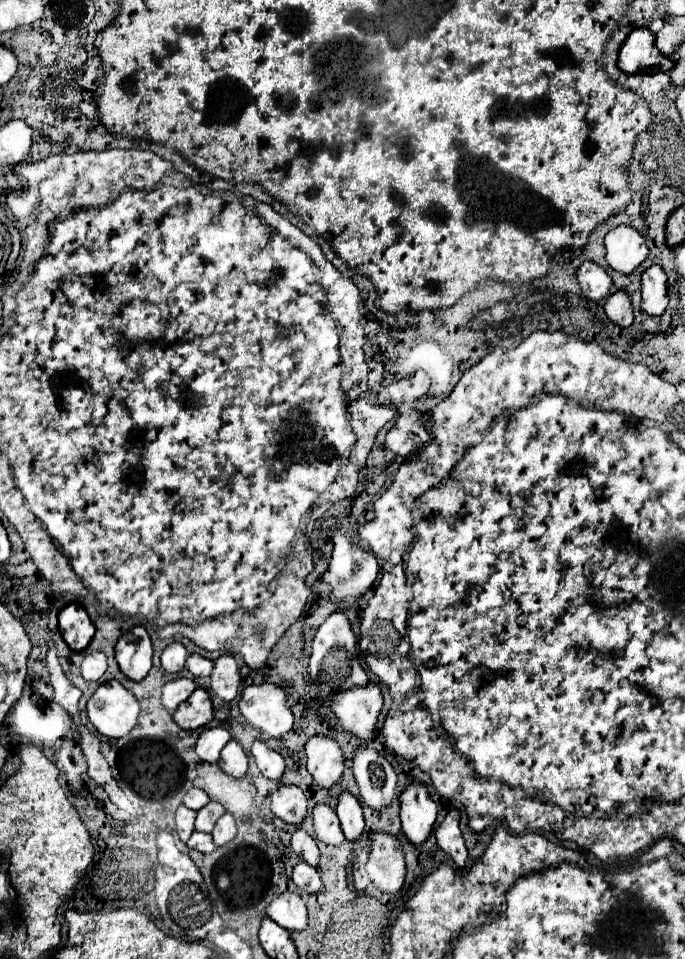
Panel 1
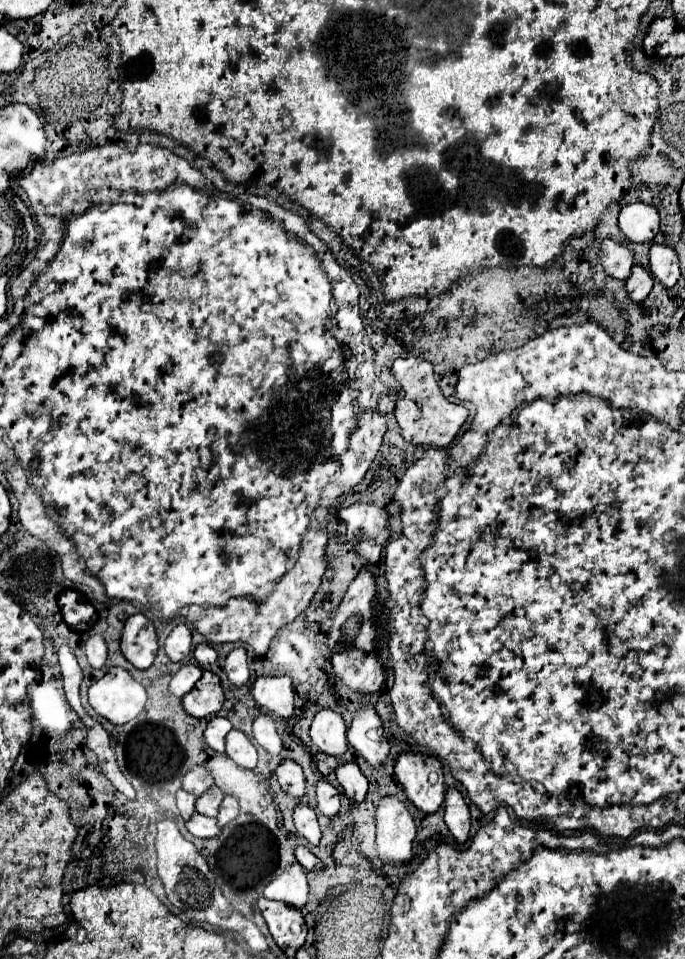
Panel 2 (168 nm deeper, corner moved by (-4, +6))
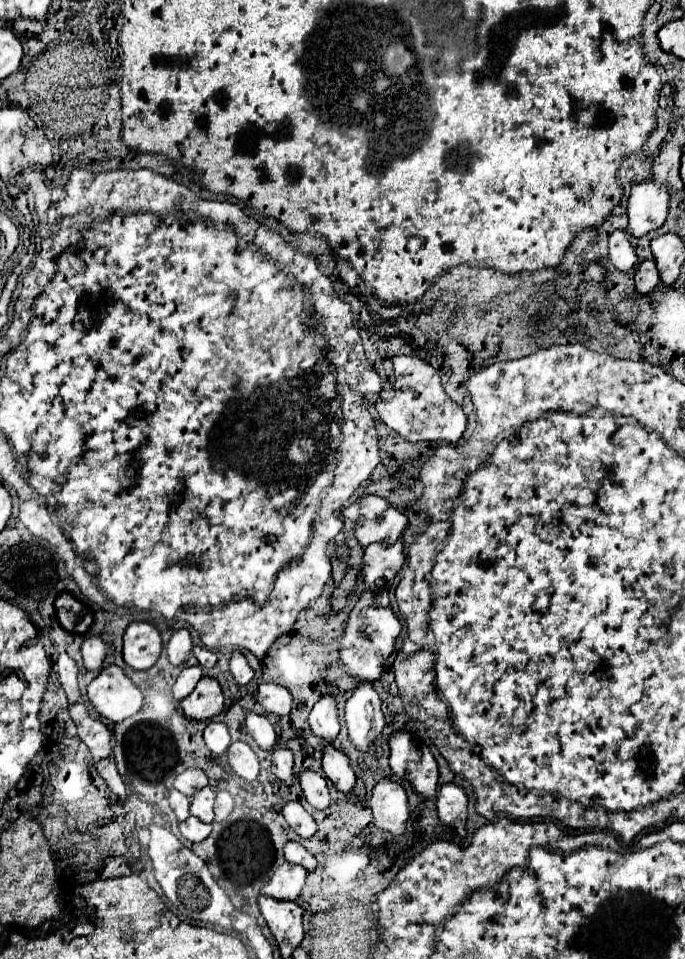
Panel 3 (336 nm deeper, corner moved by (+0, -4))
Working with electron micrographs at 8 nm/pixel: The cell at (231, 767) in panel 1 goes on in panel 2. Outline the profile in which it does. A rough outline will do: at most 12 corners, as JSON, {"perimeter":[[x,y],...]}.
{"perimeter":[[240,730],[226,736],[226,754],[240,766],[256,768],[258,754]]}

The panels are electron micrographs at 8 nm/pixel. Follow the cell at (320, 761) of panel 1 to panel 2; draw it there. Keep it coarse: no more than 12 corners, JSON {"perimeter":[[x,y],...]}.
{"perimeter":[[318,710],[310,738],[324,754],[346,752],[344,718]]}

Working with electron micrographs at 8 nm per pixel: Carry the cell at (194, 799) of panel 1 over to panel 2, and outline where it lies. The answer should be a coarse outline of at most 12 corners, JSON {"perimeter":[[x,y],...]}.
{"perimeter":[[204,766],[184,774],[182,788],[200,796],[214,784]]}

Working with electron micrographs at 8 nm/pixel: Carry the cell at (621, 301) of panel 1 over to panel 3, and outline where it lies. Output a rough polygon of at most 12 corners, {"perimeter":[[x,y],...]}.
{"perimeter":[[654,260],[636,270],[638,294],[648,294],[660,282]]}

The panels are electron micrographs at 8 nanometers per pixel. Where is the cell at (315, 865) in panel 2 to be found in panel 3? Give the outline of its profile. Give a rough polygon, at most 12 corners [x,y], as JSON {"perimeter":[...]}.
{"perimeter":[[298,842],[284,848],[286,862],[302,864],[304,848]]}

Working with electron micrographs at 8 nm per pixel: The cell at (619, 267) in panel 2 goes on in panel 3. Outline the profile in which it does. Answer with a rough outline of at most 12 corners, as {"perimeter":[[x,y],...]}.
{"perimeter":[[626,230],[608,238],[608,258],[620,272],[638,262]]}

